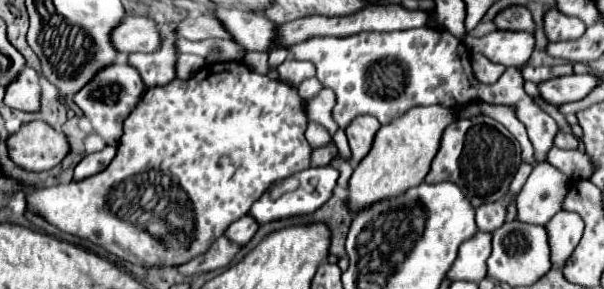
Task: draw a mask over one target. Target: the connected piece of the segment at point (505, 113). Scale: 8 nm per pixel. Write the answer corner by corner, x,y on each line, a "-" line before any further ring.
474,101
474,103
470,103
470,105
476,105
482,115
488,115
488,117
500,121
520,144
522,159
528,161
528,163
532,163
532,165
536,165
534,155
532,155
532,143
530,143
530,139
528,139
528,135
526,135
526,127
522,127
520,119
516,117
514,107
490,107
490,103
478,103
478,101

